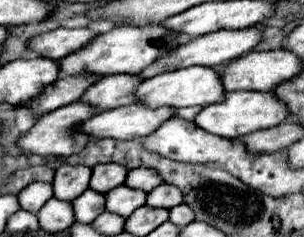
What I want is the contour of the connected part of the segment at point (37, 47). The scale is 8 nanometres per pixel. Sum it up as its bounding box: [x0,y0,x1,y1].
[28,28,96,60]

